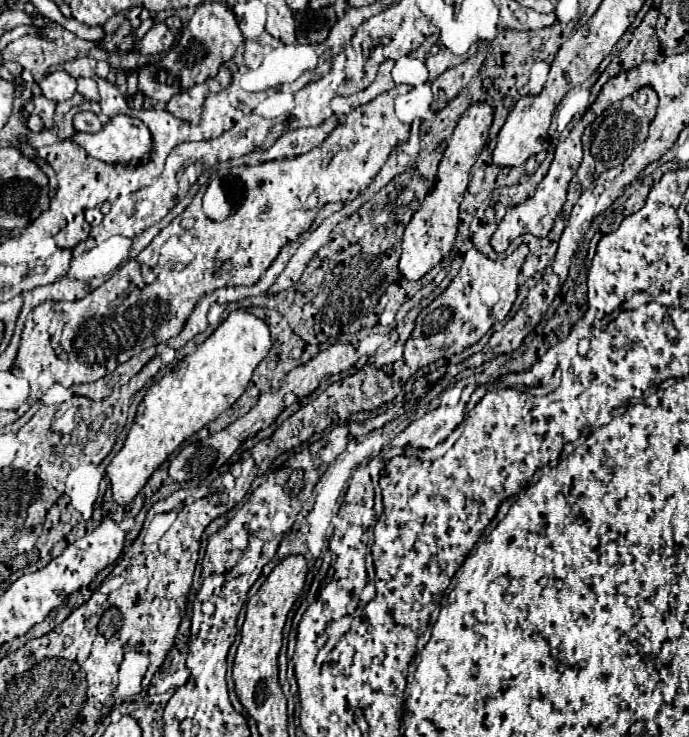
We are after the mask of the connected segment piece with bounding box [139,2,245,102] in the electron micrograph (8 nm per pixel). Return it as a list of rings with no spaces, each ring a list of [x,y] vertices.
[[[205,2],[197,6],[197,12],[185,26],[179,42],[161,60],[139,68],[139,90],[159,102],[169,102],[175,94],[215,78],[219,68],[237,56],[237,50],[243,46],[243,42],[245,38],[239,30],[233,10],[225,2]]]

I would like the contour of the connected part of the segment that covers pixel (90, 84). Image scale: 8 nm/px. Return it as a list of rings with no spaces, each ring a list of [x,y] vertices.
[[[77,78],[77,92],[89,100],[89,102],[99,102],[99,90],[97,90],[97,82],[95,78]]]

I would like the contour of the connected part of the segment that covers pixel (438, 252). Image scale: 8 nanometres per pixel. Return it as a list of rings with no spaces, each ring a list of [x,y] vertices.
[[[477,102],[471,104],[465,114],[461,116],[445,152],[443,160],[439,162],[439,172],[437,172],[437,182],[433,190],[427,194],[423,200],[421,208],[413,214],[411,222],[405,228],[403,234],[403,254],[399,260],[399,272],[407,280],[419,280],[423,278],[435,264],[447,256],[455,244],[457,238],[457,228],[459,228],[459,204],[463,200],[463,194],[469,184],[469,170],[475,164],[477,156],[485,148],[489,128],[493,122],[493,108],[487,102]]]

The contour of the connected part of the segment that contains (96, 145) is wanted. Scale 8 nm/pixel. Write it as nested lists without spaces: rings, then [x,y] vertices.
[[[125,114],[113,116],[99,132],[75,132],[71,142],[83,146],[87,154],[109,164],[141,162],[151,150],[149,128],[139,120]]]

